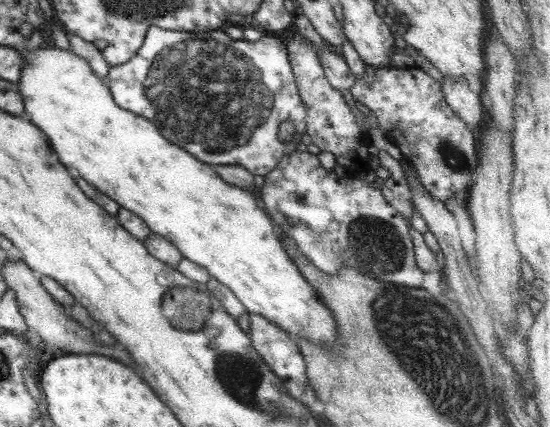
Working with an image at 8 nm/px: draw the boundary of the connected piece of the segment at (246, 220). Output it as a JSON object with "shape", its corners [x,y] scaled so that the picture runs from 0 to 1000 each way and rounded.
{"shape":[[[87,98],[78,110],[71,110],[71,115],[56,117],[55,124],[56,129],[53,133],[38,131],[40,150],[35,185],[31,187],[31,208],[40,232],[44,272],[84,316],[89,340],[95,344],[98,361],[104,363],[105,379],[115,391],[124,396],[142,424],[153,422],[162,429],[162,436],[176,440],[176,447],[182,447],[191,461],[205,468],[216,485],[238,494],[242,504],[247,504],[253,513],[260,513],[264,527],[276,546],[298,555],[311,574],[316,574],[333,604],[356,616],[362,625],[369,625],[369,630],[376,632],[384,651],[398,656],[402,667],[415,672],[420,686],[438,707],[449,733],[473,738],[478,747],[489,749],[489,756],[500,759],[515,775],[529,780],[529,785],[538,785],[540,792],[560,794],[565,803],[595,813],[605,803],[605,796],[611,792],[611,770],[600,728],[584,710],[584,703],[575,693],[575,681],[547,649],[545,635],[522,602],[513,569],[505,557],[504,534],[493,529],[485,506],[467,485],[456,447],[445,447],[433,438],[420,438],[409,431],[391,407],[391,400],[387,400],[382,386],[358,377],[324,340],[307,335],[307,330],[296,326],[296,319],[269,279],[260,279],[256,272],[213,251],[213,244],[204,234],[191,187],[178,183],[167,169],[162,150],[142,129],[136,129],[125,117],[105,115]]]}

